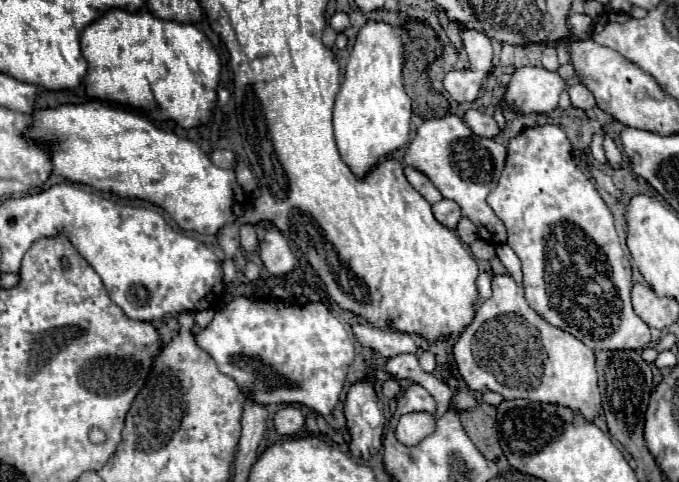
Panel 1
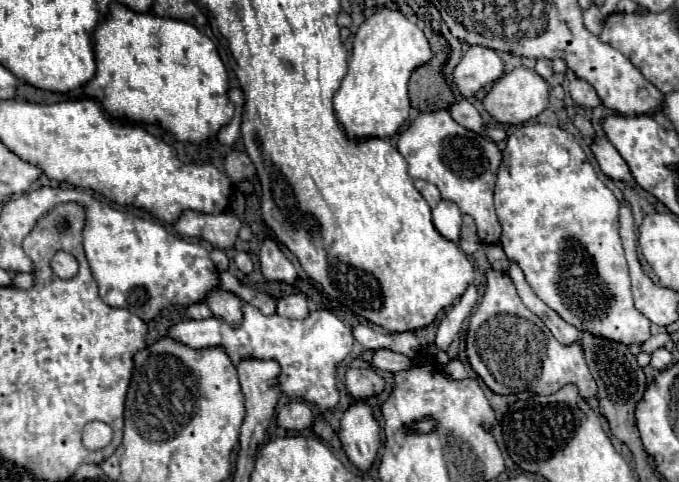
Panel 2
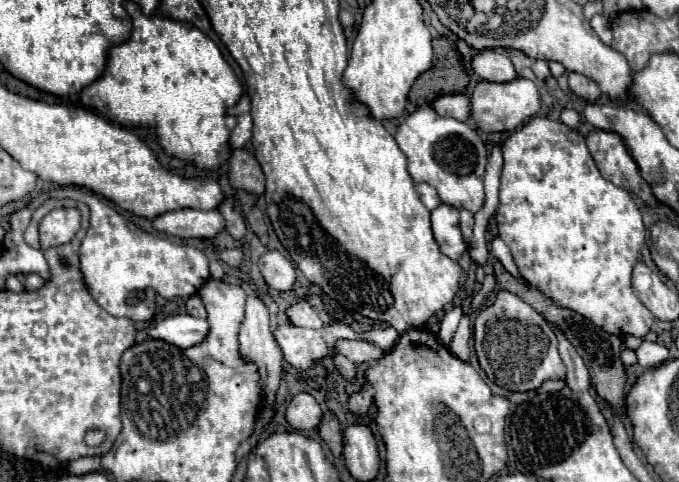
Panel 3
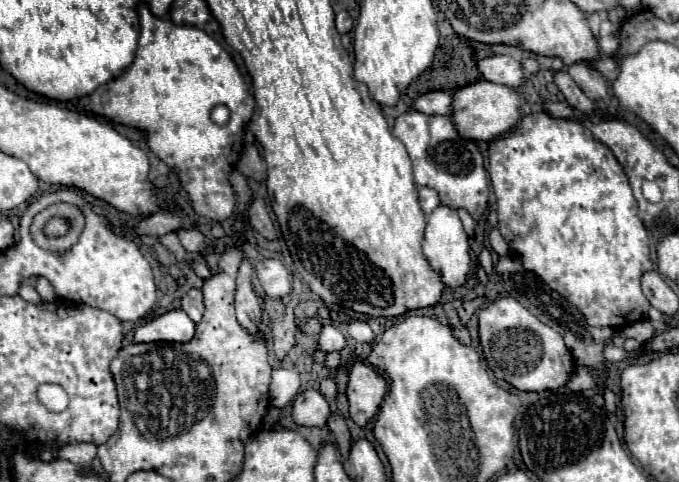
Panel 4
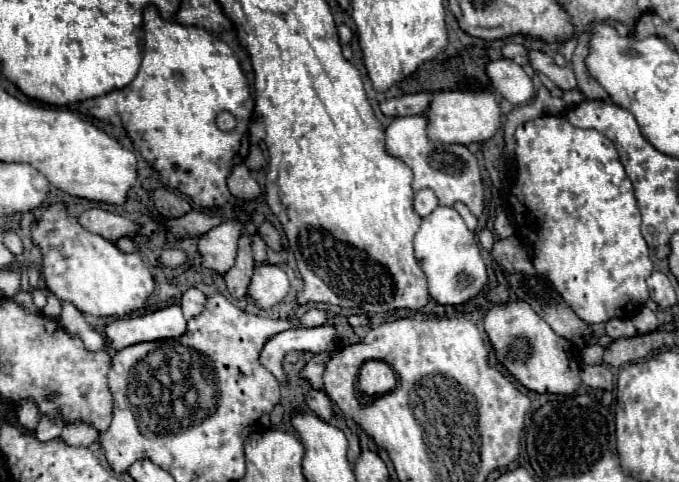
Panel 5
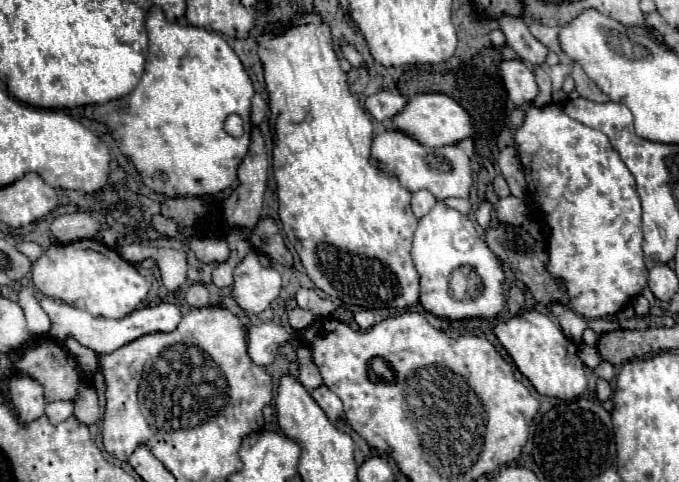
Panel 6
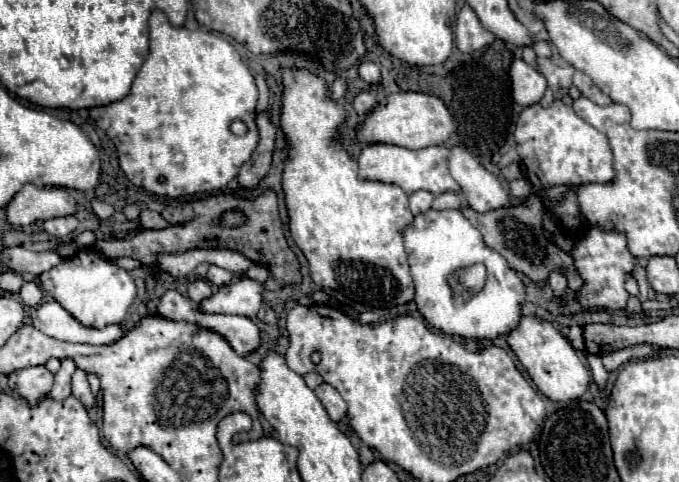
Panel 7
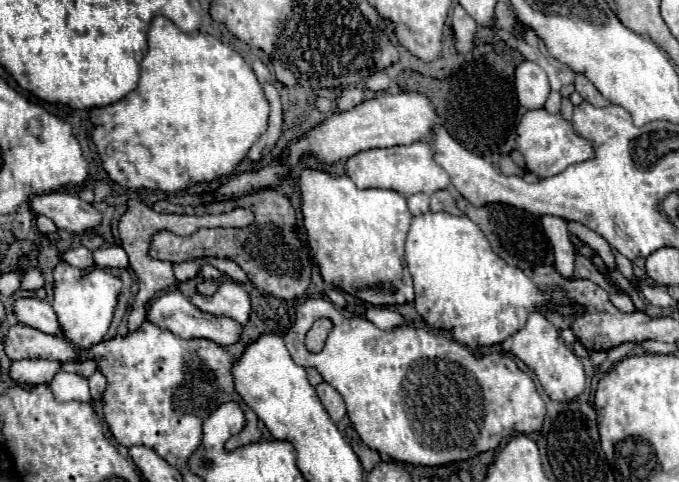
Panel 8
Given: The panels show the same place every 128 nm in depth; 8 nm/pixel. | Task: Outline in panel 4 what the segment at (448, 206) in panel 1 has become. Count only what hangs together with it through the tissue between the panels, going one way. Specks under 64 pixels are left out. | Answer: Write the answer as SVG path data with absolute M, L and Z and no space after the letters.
M438 206L426 220L424 240L422 240L424 256L434 272L440 274L440 280L446 288L458 288L466 282L470 270L472 270L472 258L470 258L470 244L468 234L462 228L462 222L458 218L458 212L448 206Z

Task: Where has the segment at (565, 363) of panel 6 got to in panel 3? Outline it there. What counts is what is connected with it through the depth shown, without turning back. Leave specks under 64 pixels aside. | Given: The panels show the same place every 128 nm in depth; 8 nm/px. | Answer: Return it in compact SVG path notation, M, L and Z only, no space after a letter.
M500 290L494 304L476 314L474 348L480 366L492 382L512 392L528 392L540 388L544 380L562 380L564 362L558 354L558 338L532 306L514 294Z

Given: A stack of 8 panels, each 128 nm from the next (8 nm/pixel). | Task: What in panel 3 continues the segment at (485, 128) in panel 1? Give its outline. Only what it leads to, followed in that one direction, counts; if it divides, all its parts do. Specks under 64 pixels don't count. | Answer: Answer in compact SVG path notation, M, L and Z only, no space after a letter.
M444 94L444 96L438 96L438 98L434 98L432 108L440 116L450 116L450 118L456 118L460 122L466 122L470 118L468 98L464 94Z

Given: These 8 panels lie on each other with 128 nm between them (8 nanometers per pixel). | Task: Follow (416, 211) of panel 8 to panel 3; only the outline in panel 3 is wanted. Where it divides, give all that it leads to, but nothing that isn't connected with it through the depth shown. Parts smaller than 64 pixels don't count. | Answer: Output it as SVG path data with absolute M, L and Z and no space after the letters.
M418 184L416 190L418 190L418 194L420 194L420 198L422 198L422 202L424 202L424 206L426 206L428 210L434 210L434 208L440 206L438 192L436 192L430 184Z

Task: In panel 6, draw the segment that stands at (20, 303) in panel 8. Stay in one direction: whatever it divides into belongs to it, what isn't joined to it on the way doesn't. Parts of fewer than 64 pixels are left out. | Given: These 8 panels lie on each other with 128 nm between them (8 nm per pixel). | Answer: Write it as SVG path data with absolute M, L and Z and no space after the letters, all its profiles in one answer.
M42 298L40 300L40 306L42 310L50 316L50 330L48 330L48 336L58 340L60 344L66 340L66 338L74 338L78 340L82 346L94 350L96 354L108 354L108 352L114 352L118 350L120 346L144 336L144 334L150 334L150 332L168 332L168 330L174 330L178 324L180 324L180 308L176 304L158 304L154 308L142 308L142 310L134 310L130 316L124 316L120 320L106 320L106 318L92 318L88 312L84 310L78 310L74 306L68 306L64 302L58 302L54 298Z

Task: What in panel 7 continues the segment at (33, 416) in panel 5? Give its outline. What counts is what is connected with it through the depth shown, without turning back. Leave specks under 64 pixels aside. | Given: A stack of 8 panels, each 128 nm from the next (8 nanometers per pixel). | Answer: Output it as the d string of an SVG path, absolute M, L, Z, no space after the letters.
M30 366L30 368L20 368L8 374L10 378L10 388L22 396L28 398L28 402L36 404L42 394L48 394L52 390L54 374L48 372L44 366Z

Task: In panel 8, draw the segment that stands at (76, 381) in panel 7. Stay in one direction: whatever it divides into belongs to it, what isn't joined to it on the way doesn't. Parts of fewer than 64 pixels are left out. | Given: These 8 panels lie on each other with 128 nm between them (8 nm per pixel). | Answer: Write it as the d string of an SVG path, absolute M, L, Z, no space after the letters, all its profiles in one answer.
M86 360L86 362L77 362L77 363L64 363L64 366L61 366L60 372L78 372L82 376L92 376L96 372L96 362L94 360Z

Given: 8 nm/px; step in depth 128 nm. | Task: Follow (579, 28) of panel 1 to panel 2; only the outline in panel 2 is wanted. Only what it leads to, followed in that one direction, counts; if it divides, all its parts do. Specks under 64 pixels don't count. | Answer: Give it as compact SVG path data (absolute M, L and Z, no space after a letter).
M596 6L584 10L584 26L592 32L592 34L600 34L602 32L602 22L604 22L604 16L600 14L600 10Z

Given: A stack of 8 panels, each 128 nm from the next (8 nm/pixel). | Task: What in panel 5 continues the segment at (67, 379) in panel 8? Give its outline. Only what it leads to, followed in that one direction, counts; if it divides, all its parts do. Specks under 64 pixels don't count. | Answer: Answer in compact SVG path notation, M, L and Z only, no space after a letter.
M56 412L56 416L54 418L50 418L50 416L42 416L42 420L40 420L40 424L38 424L38 428L36 428L36 436L40 438L40 440L52 440L52 438L56 438L56 436L60 436L62 434L62 428L66 426L66 420L62 418L62 414L60 412Z

